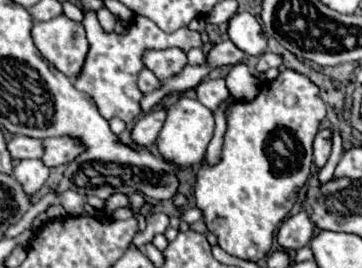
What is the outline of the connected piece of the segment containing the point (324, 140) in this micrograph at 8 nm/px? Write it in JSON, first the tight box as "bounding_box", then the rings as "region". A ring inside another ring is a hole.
{"bounding_box":[313,129,331,169],"region":[[[319,129],[313,141],[313,163],[321,169],[331,153],[331,129]]]}

